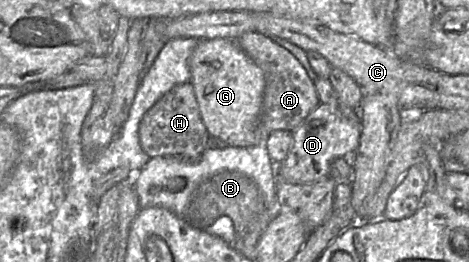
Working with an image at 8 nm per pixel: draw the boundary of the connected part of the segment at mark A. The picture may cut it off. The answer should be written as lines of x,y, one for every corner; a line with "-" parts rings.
249,31
236,39
238,45
262,70
265,88
261,111
252,125
254,135
264,142
275,130
293,131
320,104
314,83
298,59
272,37

